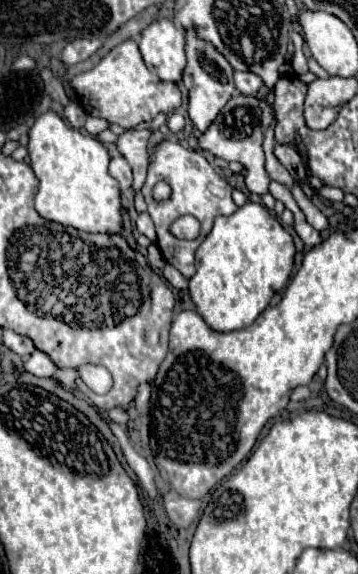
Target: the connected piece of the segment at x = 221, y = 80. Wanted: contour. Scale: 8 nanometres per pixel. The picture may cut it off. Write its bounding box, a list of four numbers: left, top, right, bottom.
[183,29,235,133]

